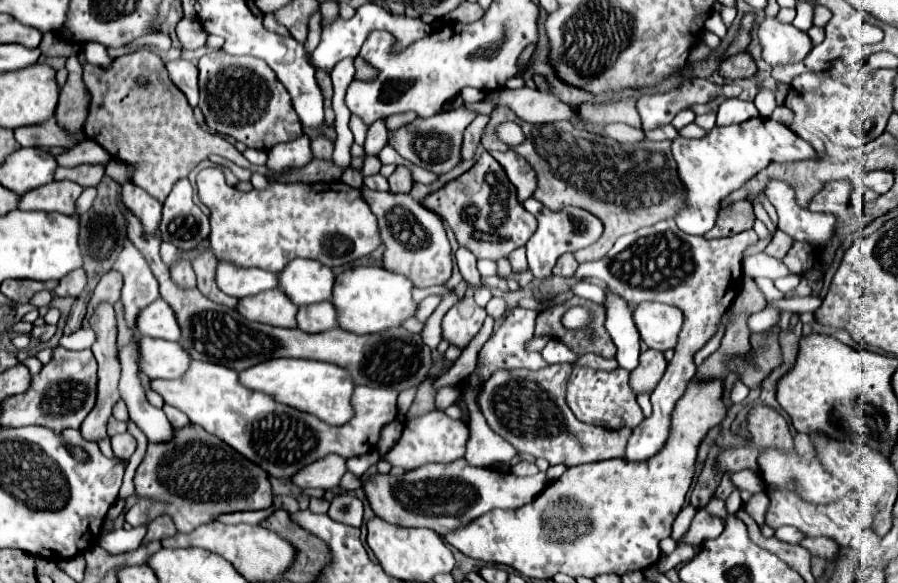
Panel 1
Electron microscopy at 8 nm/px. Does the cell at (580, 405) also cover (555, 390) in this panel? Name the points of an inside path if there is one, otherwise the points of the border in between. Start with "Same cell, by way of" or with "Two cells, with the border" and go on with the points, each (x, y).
Two cells, with the border (574, 364), (572, 375), (567, 383), (567, 405), (569, 405), (579, 421), (612, 430)

